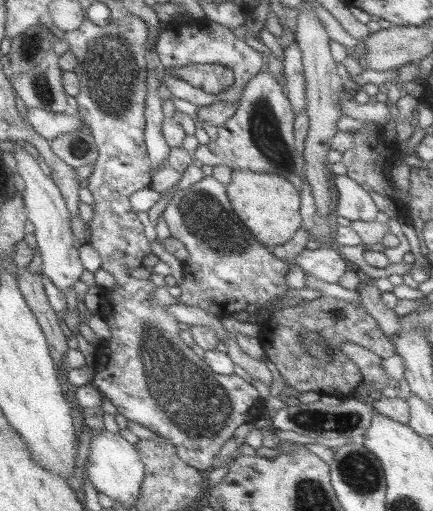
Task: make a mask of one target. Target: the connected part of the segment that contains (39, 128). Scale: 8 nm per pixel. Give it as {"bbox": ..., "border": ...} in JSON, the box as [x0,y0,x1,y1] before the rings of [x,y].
{"bbox":[27,108,85,142],"border":[[[31,108],[31,110],[28,110],[28,114],[27,122],[29,122],[33,131],[49,142],[63,134],[80,131],[82,126],[85,125],[79,112],[75,116],[68,116],[67,113],[56,114],[47,110]]]}

